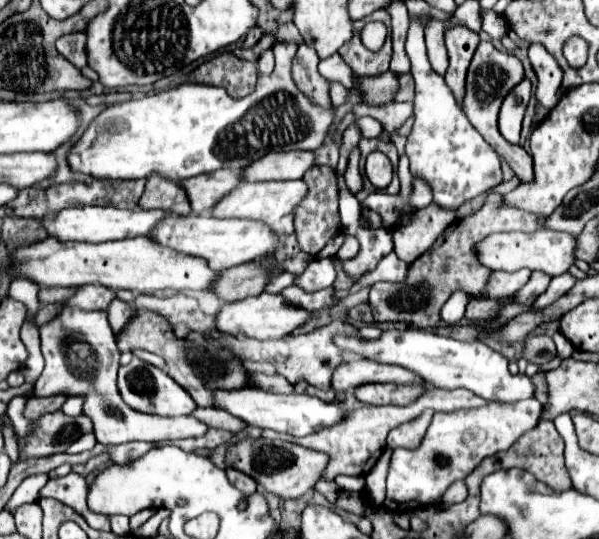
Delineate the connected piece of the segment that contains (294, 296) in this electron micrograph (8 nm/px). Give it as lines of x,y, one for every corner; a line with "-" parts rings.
295,285
287,287
281,291
281,295
293,303
293,305
299,305
307,311
319,311
319,309
327,309
327,307
333,307
337,297
335,297
335,289
329,287
329,289
323,289
323,291
315,291
315,293
307,293
303,289
297,289

